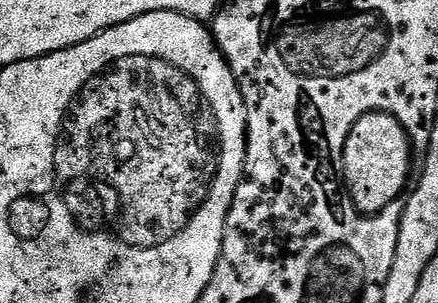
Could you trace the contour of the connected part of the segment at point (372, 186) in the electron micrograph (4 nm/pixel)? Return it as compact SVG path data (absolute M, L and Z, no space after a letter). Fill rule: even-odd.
M369 112L353 125L342 158L343 177L353 205L360 213L374 216L403 196L414 152L409 135L395 116L386 112Z

